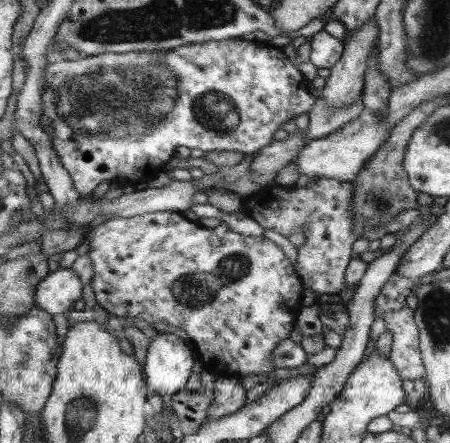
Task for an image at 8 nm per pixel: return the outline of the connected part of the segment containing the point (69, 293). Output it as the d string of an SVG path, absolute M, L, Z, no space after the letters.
M59 268L39 285L37 304L49 314L67 314L83 298L85 282L75 268Z

